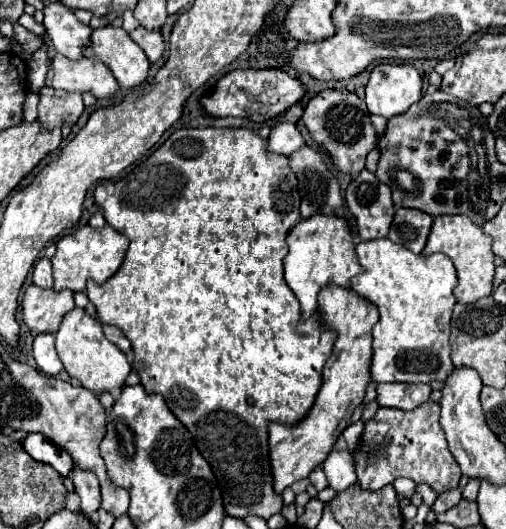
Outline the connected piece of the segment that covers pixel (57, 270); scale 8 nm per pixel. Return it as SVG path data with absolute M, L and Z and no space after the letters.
M81 226L77 230L73 230L71 234L65 234L57 240L57 252L51 258L53 264L53 280L55 286L53 290L85 290L85 280L93 278L95 282L105 282L109 276L113 276L117 272L117 268L121 266L123 258L127 252L127 240L113 230L111 226L103 226L103 228L91 228L91 226Z

